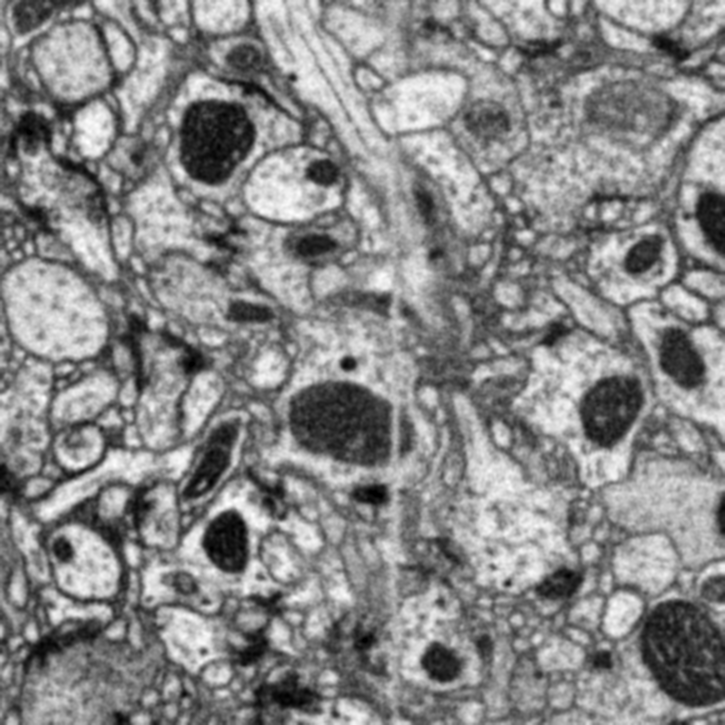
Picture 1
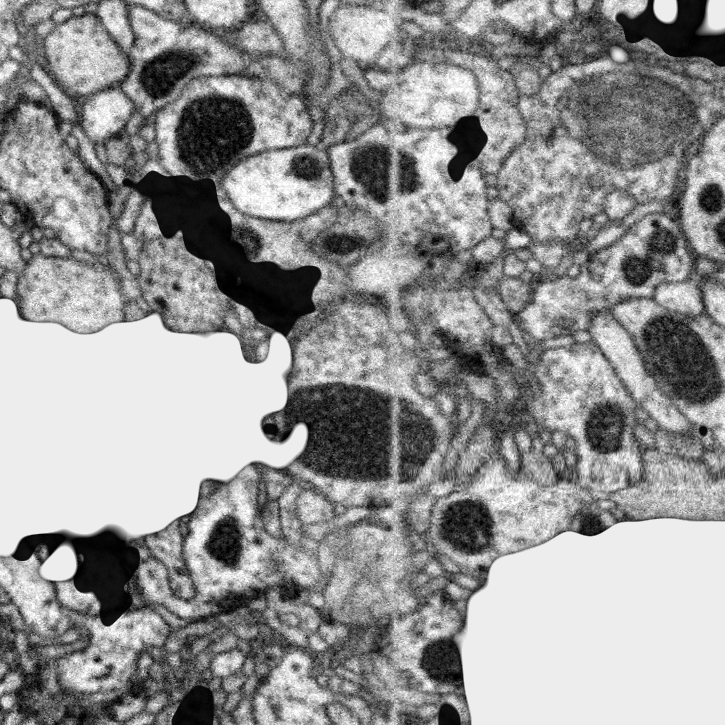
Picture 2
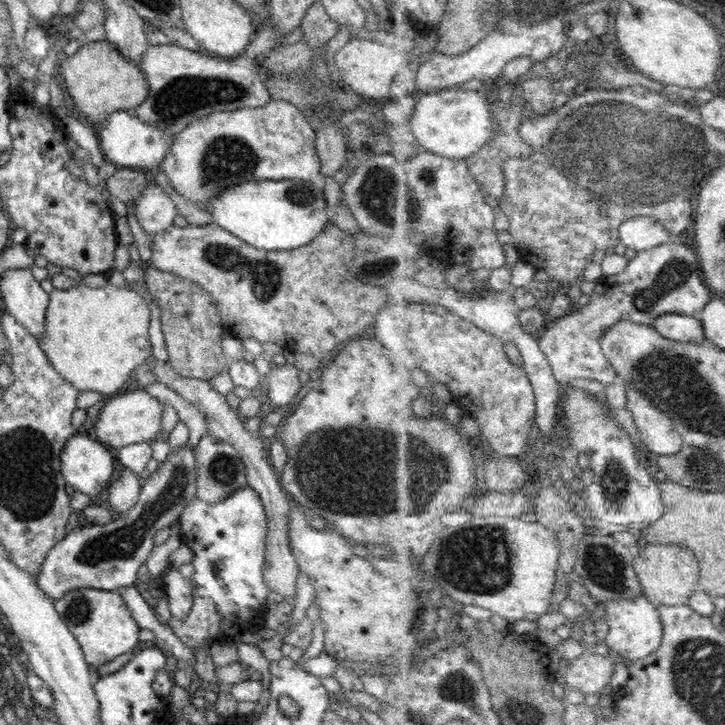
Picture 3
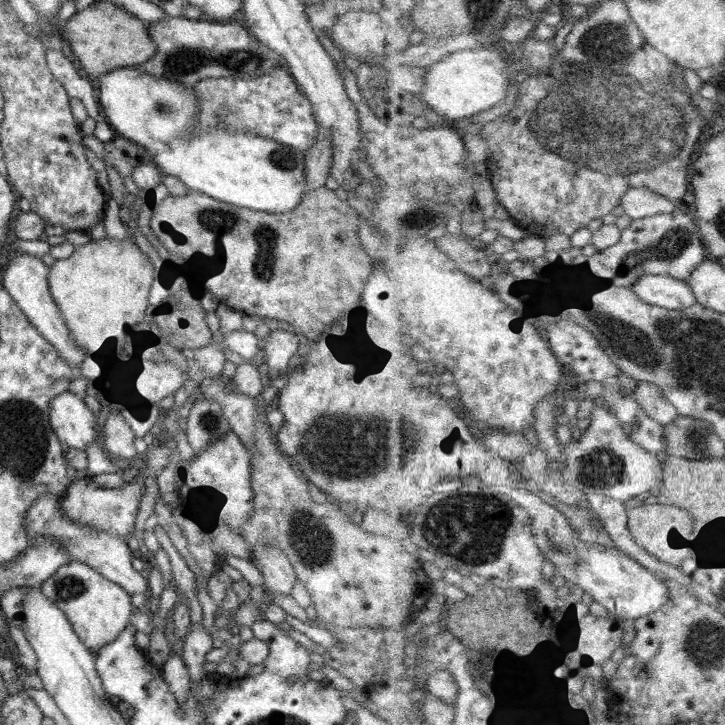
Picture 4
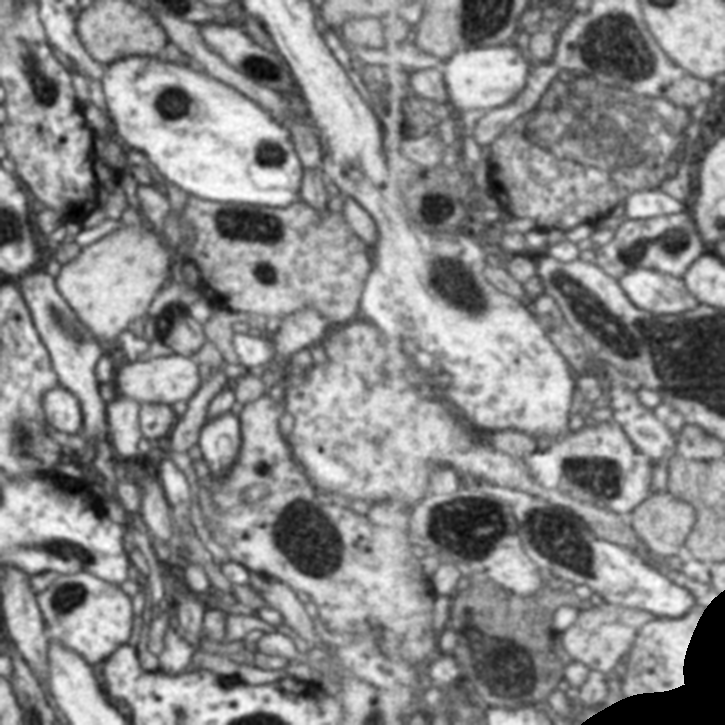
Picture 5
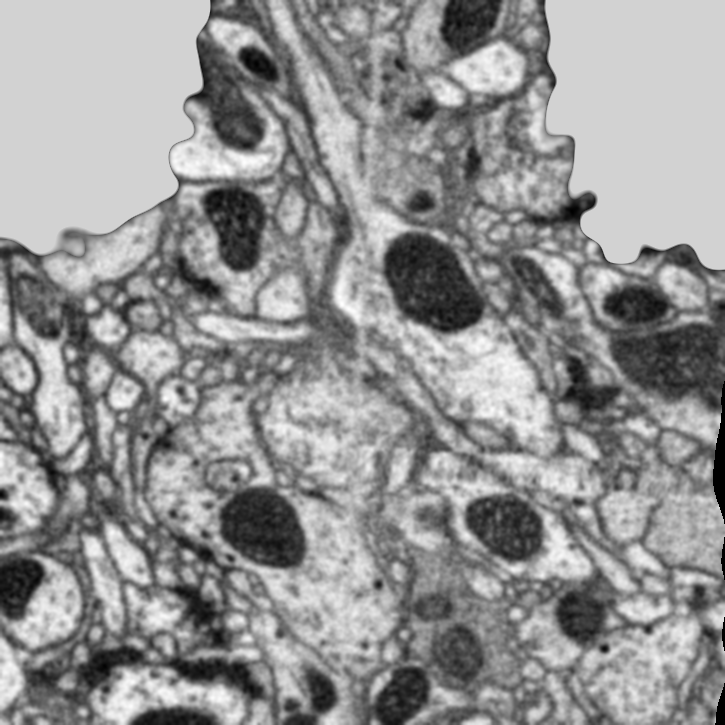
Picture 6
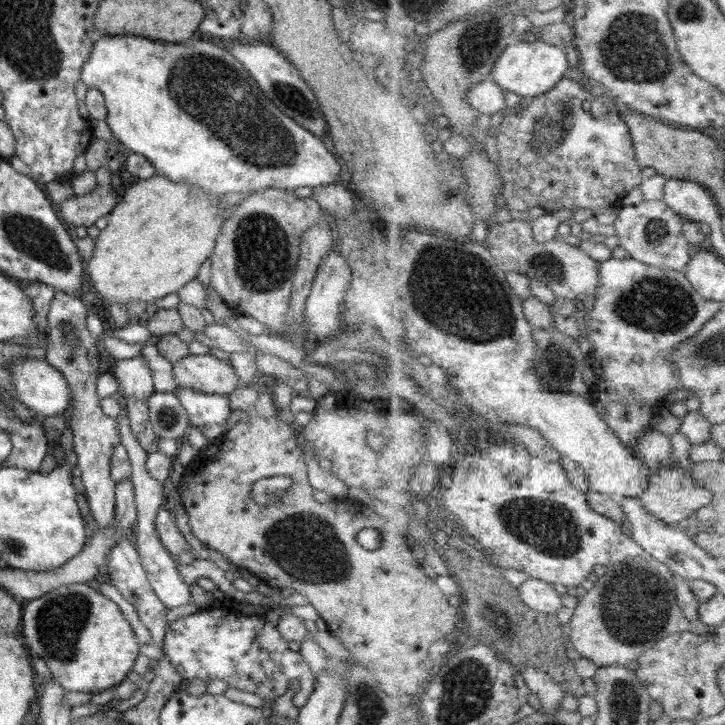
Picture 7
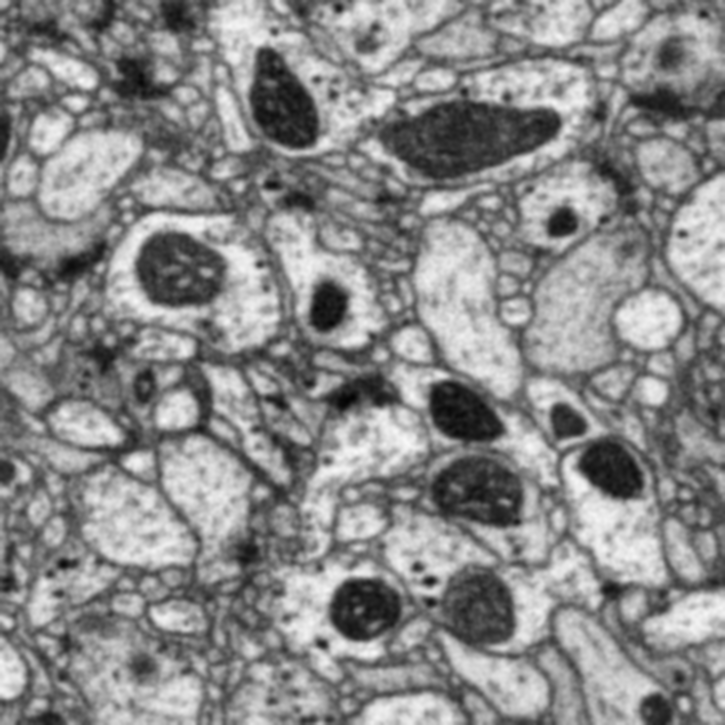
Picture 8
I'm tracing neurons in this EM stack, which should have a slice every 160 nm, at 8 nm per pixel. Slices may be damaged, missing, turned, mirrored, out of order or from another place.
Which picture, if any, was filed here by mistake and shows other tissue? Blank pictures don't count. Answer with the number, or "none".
8

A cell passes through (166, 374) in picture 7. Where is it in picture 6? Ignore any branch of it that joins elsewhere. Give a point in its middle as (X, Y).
(108, 328)

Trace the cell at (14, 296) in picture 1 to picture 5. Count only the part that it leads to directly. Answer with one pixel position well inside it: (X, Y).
(111, 282)

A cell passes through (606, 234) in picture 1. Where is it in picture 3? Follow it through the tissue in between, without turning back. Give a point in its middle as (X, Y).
(666, 279)

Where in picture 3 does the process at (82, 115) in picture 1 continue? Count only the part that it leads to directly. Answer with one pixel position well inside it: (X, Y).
(125, 142)

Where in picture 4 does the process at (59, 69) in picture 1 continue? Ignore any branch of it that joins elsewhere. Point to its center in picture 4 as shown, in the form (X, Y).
(103, 37)

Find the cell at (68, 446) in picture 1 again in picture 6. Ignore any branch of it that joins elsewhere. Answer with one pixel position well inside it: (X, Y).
(16, 370)

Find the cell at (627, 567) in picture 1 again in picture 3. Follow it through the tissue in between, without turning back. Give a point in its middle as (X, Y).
(668, 576)

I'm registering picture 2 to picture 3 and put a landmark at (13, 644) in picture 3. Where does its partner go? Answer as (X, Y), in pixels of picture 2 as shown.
(4, 610)

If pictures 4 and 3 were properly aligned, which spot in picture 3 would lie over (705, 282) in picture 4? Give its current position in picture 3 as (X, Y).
(713, 313)

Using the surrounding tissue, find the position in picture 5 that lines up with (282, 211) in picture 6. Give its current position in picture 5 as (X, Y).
(308, 227)

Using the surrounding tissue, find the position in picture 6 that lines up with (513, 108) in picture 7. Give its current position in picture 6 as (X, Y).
(493, 104)

